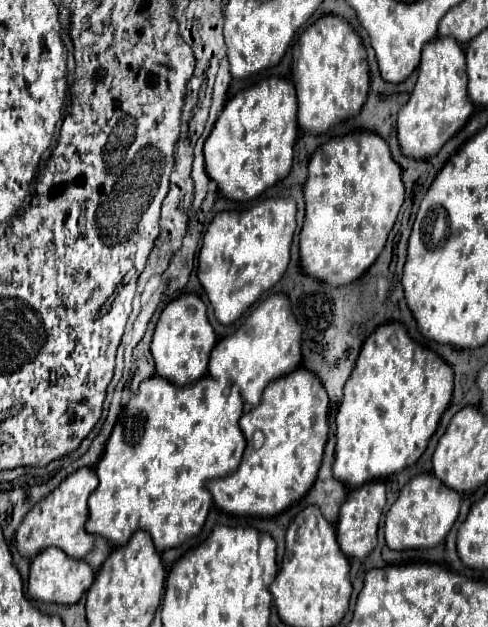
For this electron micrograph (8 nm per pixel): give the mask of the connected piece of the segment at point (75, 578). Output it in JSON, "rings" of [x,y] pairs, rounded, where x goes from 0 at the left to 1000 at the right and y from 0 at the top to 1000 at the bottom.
{"rings":[[[102,872],[102,876],[78,882],[61,898],[57,946],[66,955],[78,955],[78,959],[148,965],[184,939],[189,927],[193,927],[193,911],[172,892],[148,892],[131,879]]]}

